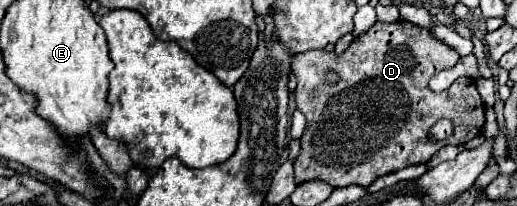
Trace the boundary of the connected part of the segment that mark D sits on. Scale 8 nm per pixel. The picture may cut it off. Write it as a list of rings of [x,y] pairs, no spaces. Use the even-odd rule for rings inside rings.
[[[401,20],[393,24],[375,22],[375,26],[371,26],[371,30],[363,36],[355,38],[341,56],[325,50],[309,50],[293,56],[293,72],[297,76],[295,100],[297,108],[307,116],[307,126],[301,136],[301,152],[295,162],[295,182],[301,184],[307,180],[323,180],[333,188],[351,184],[367,188],[379,176],[397,172],[413,164],[429,162],[429,158],[447,144],[463,146],[465,142],[477,138],[485,124],[485,104],[477,92],[475,80],[457,78],[443,92],[433,92],[429,88],[431,76],[445,68],[453,68],[459,58],[461,56],[451,46],[433,38],[427,28]],[[329,68],[335,70],[341,78],[335,86],[327,86],[323,78],[325,70]],[[439,118],[449,118],[455,124],[455,130],[447,140],[431,142],[429,128]]]

